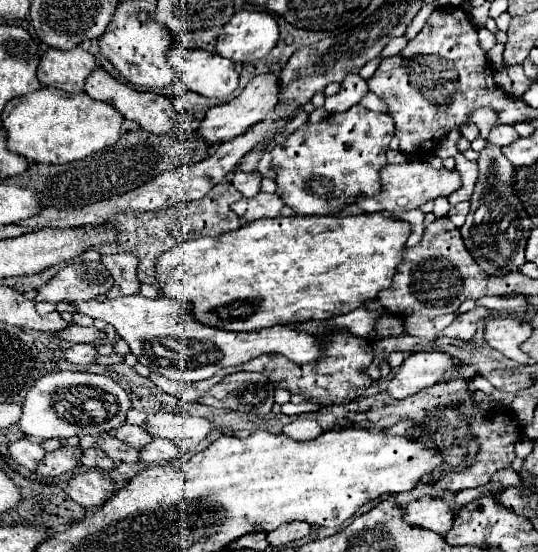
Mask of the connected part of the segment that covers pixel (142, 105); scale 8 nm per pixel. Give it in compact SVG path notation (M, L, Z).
M96 69L90 73L90 77L86 79L86 93L92 97L92 99L98 99L98 101L106 101L106 103L112 103L126 119L130 121L138 121L140 127L144 131L150 131L150 133L166 133L178 119L178 113L172 105L172 101L164 95L156 95L156 93L142 93L142 91L136 91L132 87L128 87L126 83L114 79L110 73L106 73L104 69Z

